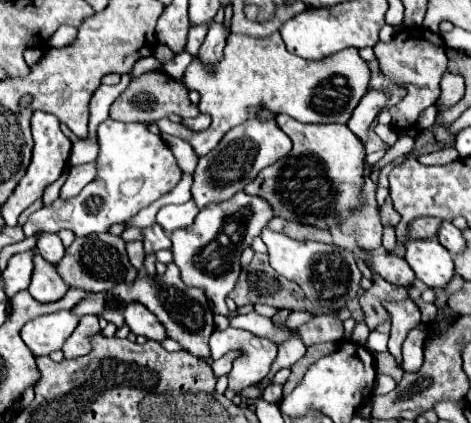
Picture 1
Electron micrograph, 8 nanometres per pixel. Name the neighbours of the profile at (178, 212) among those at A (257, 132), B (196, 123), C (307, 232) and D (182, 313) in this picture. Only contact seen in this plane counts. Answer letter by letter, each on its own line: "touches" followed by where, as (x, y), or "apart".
A: touches (195, 204)
B: apart
C: apart
D: apart

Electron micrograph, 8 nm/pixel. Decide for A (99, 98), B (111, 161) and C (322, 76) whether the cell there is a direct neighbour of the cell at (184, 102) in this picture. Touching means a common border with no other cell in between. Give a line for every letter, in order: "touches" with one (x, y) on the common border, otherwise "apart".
A: touches (118, 96)
B: touches (126, 121)
C: touches (157, 119)

